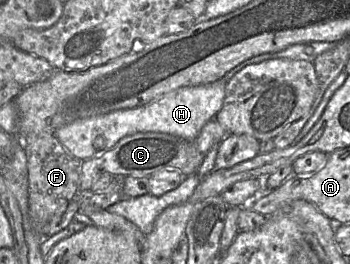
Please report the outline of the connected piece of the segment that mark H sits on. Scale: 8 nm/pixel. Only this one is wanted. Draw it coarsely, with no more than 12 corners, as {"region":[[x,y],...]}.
{"region":[[226,83],[182,87],[144,106],[76,120],[54,136],[81,161],[123,137],[194,141]]}

